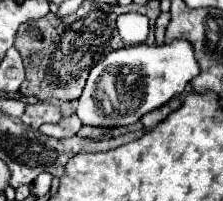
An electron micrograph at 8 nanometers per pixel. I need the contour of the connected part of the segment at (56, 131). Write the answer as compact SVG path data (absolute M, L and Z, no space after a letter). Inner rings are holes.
M75 115L65 117L63 123L59 123L59 125L49 125L47 123L47 125L41 127L41 131L47 137L73 137L73 135L77 135L79 129L81 129L81 121Z

